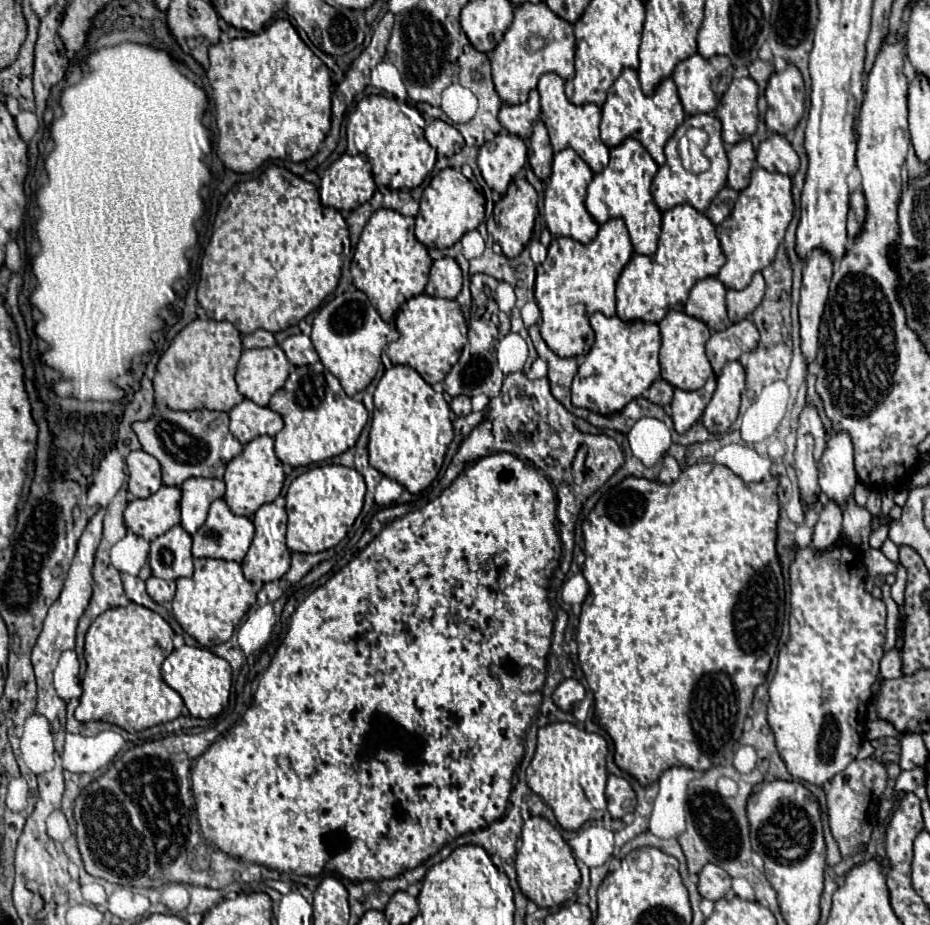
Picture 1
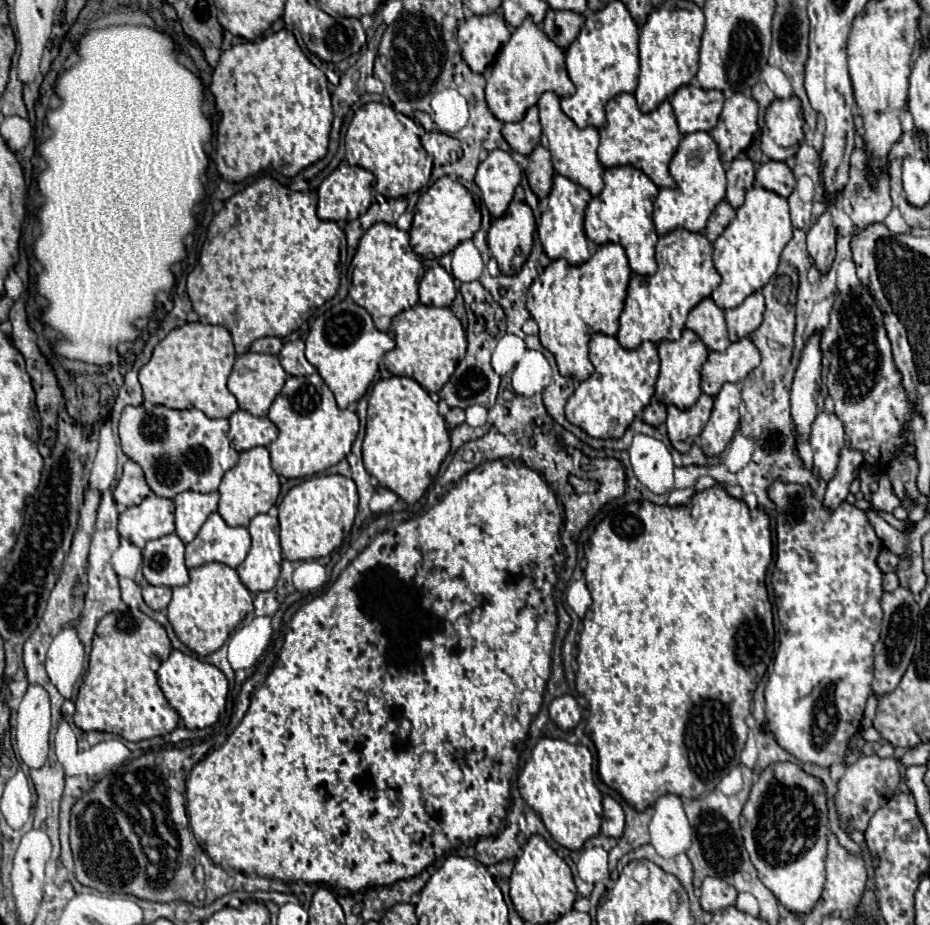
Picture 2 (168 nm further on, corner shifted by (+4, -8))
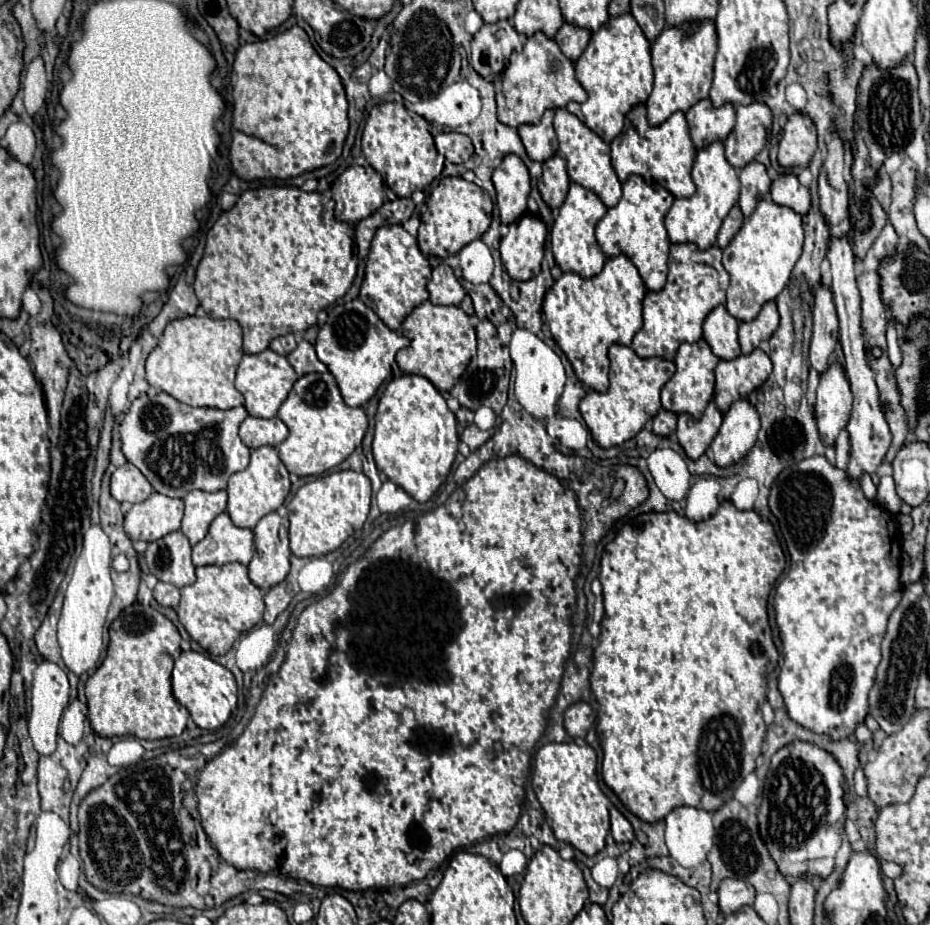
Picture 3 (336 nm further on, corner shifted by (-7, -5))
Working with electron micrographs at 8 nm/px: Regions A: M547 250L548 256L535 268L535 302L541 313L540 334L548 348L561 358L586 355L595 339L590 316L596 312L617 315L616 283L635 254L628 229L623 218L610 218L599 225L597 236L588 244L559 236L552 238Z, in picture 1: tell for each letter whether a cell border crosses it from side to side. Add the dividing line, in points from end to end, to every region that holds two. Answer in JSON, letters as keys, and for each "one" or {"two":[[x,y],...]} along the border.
{"A":"one"}

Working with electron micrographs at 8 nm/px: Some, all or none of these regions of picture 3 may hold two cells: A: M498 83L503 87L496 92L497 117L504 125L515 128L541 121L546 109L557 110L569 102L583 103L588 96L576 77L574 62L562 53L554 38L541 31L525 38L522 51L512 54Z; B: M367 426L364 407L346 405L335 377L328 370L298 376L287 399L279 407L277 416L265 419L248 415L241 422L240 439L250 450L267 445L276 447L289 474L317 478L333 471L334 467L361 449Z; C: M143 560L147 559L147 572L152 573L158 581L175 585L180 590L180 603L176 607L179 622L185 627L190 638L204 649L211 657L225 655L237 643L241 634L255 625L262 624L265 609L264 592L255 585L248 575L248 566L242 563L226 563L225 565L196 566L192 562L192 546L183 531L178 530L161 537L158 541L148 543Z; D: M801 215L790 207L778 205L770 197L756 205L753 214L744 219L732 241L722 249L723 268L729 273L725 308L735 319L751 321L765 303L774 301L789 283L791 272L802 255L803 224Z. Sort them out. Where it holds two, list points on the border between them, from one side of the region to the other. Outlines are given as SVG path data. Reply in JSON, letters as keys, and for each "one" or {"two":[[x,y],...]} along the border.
{"A":"one","B":{"two":[[278,416],[288,432],[277,447]]},"C":{"two":[[196,566],[194,581],[179,589]]},"D":"one"}

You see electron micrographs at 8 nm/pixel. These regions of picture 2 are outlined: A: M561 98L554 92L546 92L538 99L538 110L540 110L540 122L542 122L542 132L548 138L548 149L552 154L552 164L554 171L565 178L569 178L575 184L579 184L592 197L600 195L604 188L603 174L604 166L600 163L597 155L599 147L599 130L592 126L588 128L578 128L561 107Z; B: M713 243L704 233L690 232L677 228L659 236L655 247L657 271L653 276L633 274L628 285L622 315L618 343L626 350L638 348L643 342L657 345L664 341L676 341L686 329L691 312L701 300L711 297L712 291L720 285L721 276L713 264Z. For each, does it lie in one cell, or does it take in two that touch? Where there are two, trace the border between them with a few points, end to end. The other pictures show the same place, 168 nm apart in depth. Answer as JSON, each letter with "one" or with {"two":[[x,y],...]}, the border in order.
{"A":"one","B":"one"}

